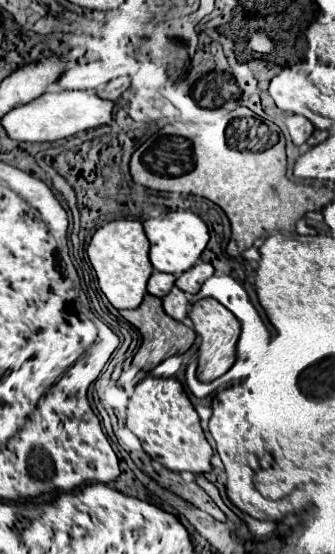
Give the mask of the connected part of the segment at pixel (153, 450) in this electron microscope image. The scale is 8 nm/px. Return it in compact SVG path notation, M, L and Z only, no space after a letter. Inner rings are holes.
M155 376L141 380L127 406L127 426L141 440L143 450L165 468L175 472L187 470L193 474L205 474L211 470L211 444L207 442L199 416L179 380Z

